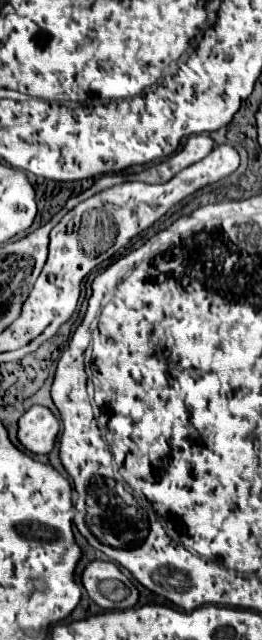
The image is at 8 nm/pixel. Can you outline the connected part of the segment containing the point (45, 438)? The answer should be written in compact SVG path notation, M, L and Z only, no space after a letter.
M31 406L19 420L19 440L33 454L49 454L61 430L61 420L45 406Z

